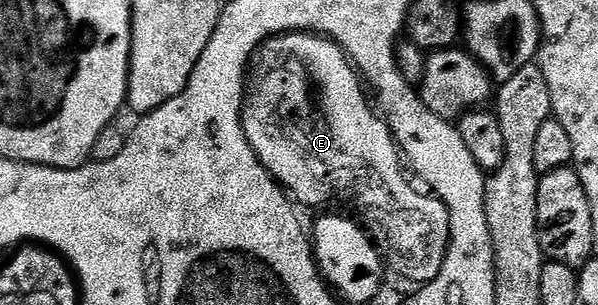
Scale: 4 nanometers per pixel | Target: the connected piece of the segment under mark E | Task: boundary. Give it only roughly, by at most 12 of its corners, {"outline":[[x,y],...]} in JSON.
{"outline":[[271,36],[242,127],[311,204],[378,186],[382,256],[438,272],[441,203],[419,198],[335,42]]}

